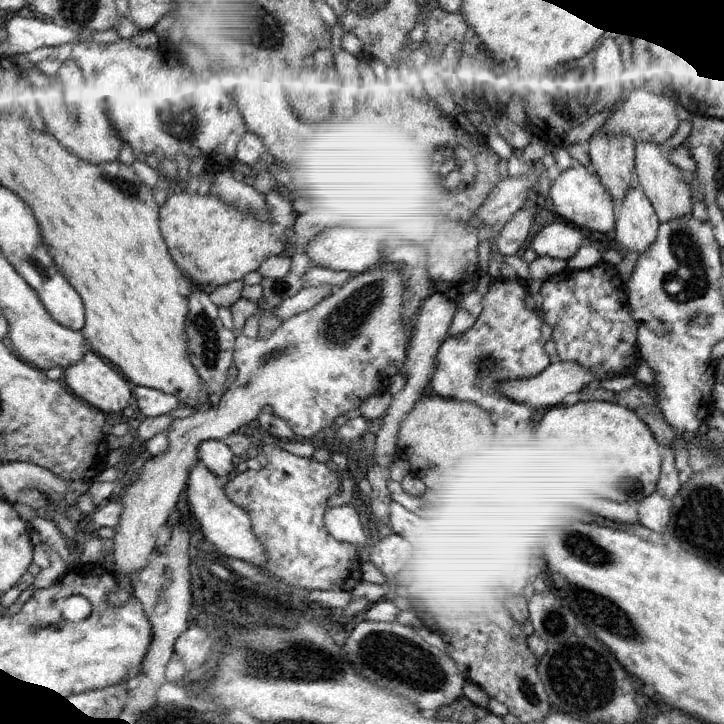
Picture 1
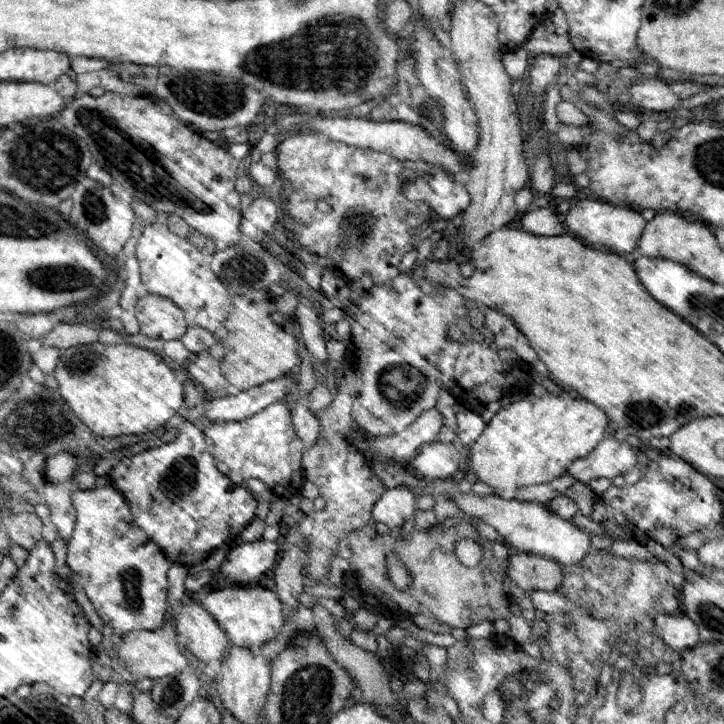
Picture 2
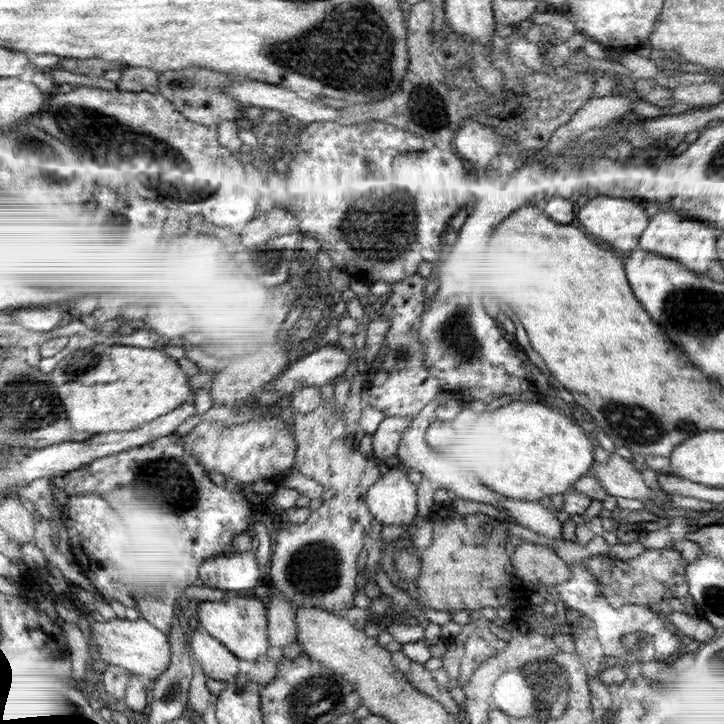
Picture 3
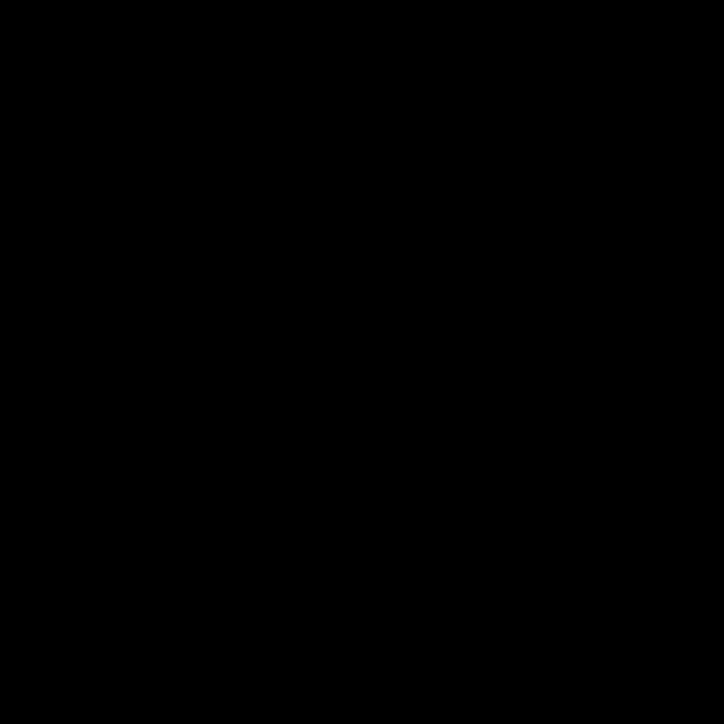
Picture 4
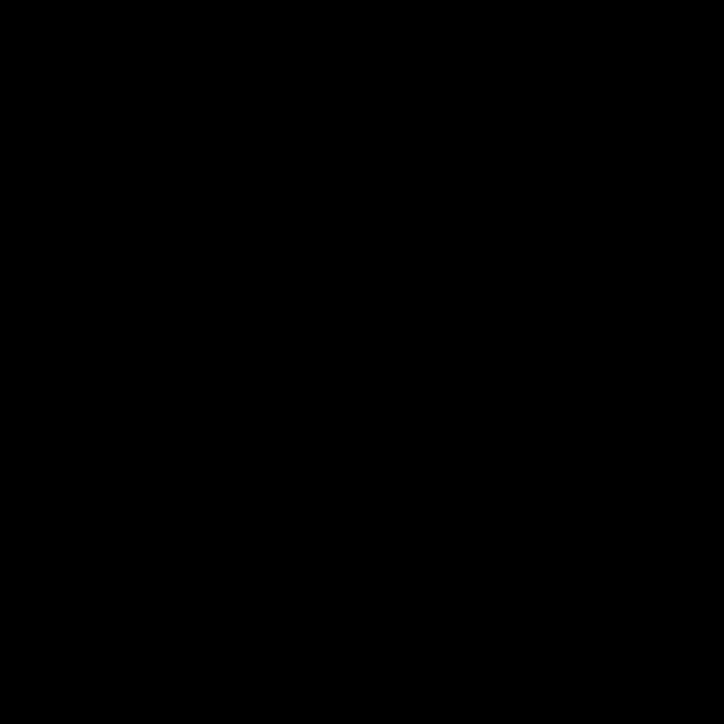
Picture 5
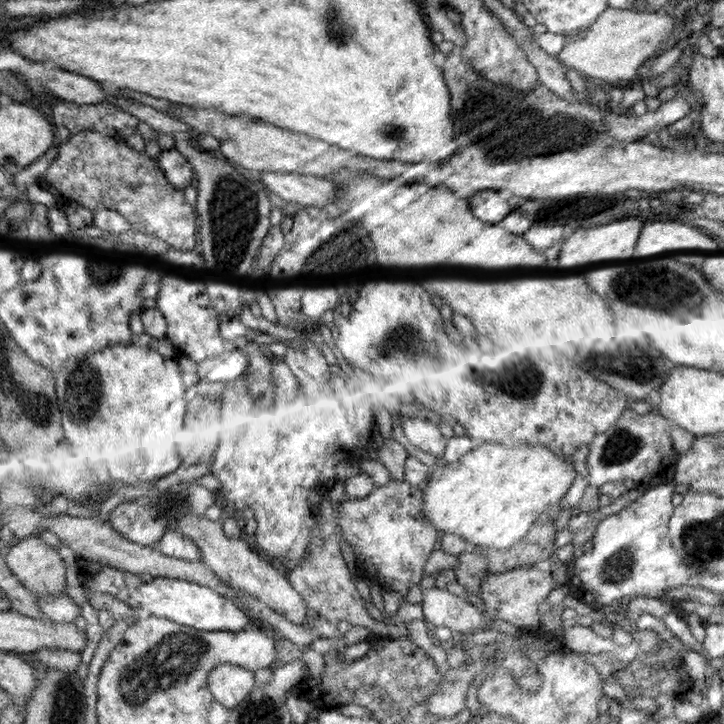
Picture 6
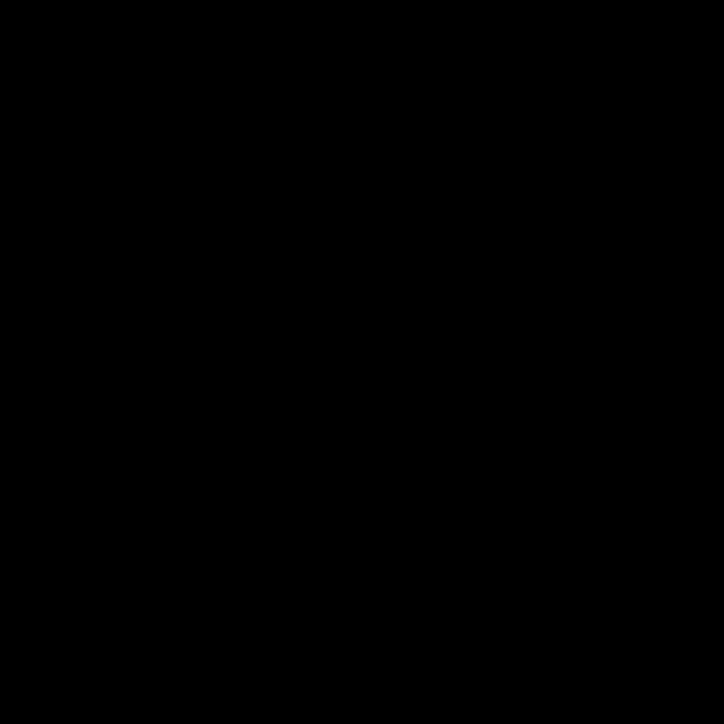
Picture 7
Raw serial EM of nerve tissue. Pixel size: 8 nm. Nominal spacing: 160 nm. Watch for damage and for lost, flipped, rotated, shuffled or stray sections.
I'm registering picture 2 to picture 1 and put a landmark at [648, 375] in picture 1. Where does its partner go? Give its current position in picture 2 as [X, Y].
[112, 476]

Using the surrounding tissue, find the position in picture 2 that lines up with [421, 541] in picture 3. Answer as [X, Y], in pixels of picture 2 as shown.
[417, 555]

